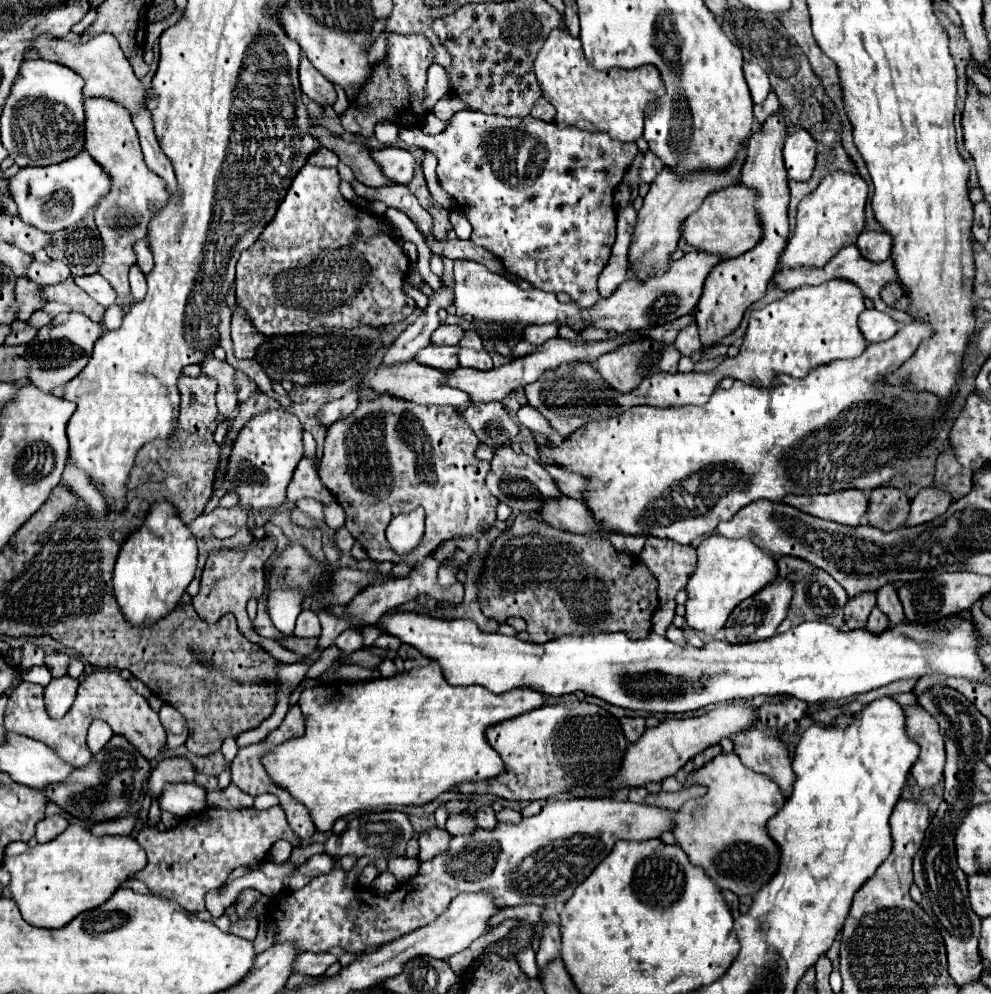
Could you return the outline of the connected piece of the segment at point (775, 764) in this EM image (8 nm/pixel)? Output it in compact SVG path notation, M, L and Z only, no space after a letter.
M750 728L736 734L734 752L740 756L744 766L770 776L778 786L782 786L786 798L790 796L794 772L788 758L788 748L782 740L768 736L758 728Z

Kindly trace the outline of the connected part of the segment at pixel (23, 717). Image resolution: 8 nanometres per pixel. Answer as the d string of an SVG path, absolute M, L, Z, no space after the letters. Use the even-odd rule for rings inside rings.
M94 672L94 674L90 674L80 684L74 706L68 710L66 718L62 718L62 720L52 720L46 714L42 696L44 696L44 688L40 684L30 684L30 682L18 684L18 688L10 694L10 700L8 700L4 726L8 732L26 734L34 740L46 742L66 762L70 762L76 768L86 766L92 760L92 752L90 752L90 748L86 748L86 730L94 718L108 722L112 726L114 734L128 738L148 760L152 760L166 744L166 730L160 724L158 714L150 708L150 704L140 694L136 694L130 688L130 684L118 672Z

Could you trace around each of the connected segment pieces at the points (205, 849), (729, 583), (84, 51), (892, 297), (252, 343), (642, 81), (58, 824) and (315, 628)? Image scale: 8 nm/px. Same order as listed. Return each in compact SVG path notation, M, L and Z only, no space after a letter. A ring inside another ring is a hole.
M252 806L240 810L210 808L198 818L198 824L178 824L168 830L142 828L136 834L136 842L146 850L148 864L134 872L132 878L144 882L150 892L170 896L184 910L198 914L206 910L204 896L222 888L234 868L260 864L272 844L282 838L294 846L300 844L300 838L290 830L280 806L268 810L256 810Z
M712 534L700 542L696 552L698 552L698 568L690 576L686 586L688 600L684 618L690 628L714 636L726 624L730 610L738 602L756 594L778 576L778 566L774 556L762 552L762 548L758 548L758 544L754 544L750 536L724 538L720 534Z
M40 34L32 40L32 50L38 52L40 58L58 62L84 78L84 96L106 96L122 104L126 110L134 112L142 102L146 102L146 90L142 82L134 76L130 62L126 60L120 44L110 34L100 34L88 42L70 42L64 38L54 38L50 34Z
M888 284L884 290L882 290L882 300L884 300L884 304L886 306L894 306L902 296L904 296L904 292L902 292L902 288L898 288L896 284L892 286L892 284Z
M240 308L232 314L232 342L236 358L252 358L256 348L264 342L264 336L254 330L250 318Z
M556 28L550 32L542 50L534 60L534 72L542 90L542 96L554 106L558 128L580 126L608 132L612 140L634 142L642 136L644 106L664 94L664 84L656 66L640 66L634 70L592 68L582 52L578 38L572 38L568 30Z
M48 816L36 824L36 840L38 842L50 842L54 840L60 832L68 828L68 820L62 816Z
M304 610L304 612L298 616L294 636L304 636L304 638L308 638L308 636L320 636L320 622L318 622L316 612Z

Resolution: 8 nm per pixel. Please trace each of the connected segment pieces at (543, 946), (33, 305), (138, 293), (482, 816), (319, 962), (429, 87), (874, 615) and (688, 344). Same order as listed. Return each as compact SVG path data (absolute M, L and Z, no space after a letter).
M548 924L544 928L544 936L542 936L542 942L540 942L540 950L536 954L536 962L538 962L538 970L542 972L554 958L560 958L560 946L562 946L562 940L560 940L560 930L558 926L554 924Z
M16 278L14 284L14 298L18 300L18 316L16 320L28 320L32 312L36 312L44 300L38 294L38 288L32 280L28 278Z
M136 264L130 268L130 286L132 286L132 296L142 300L142 296L146 294L146 280L142 270Z
M490 804L482 806L482 808L476 812L476 820L478 820L478 826L484 828L484 830L494 830L496 824L498 824L496 814L494 814L494 810L492 810Z
M302 952L294 964L294 972L304 972L310 976L322 976L334 962L338 962L330 952Z
M434 64L428 68L428 84L426 84L426 100L424 106L432 110L432 106L446 96L450 90L450 74L446 70L434 70Z
M874 606L872 612L870 612L870 616L868 616L868 624L866 624L866 628L868 628L870 632L876 634L876 632L882 632L886 626L888 626L886 614L884 614L878 606Z
M692 322L688 328L684 328L684 330L678 334L674 346L676 346L678 352L684 354L684 356L690 356L690 354L694 354L694 352L704 352L704 346L702 346L700 336L698 336L698 326L696 326L696 322Z

